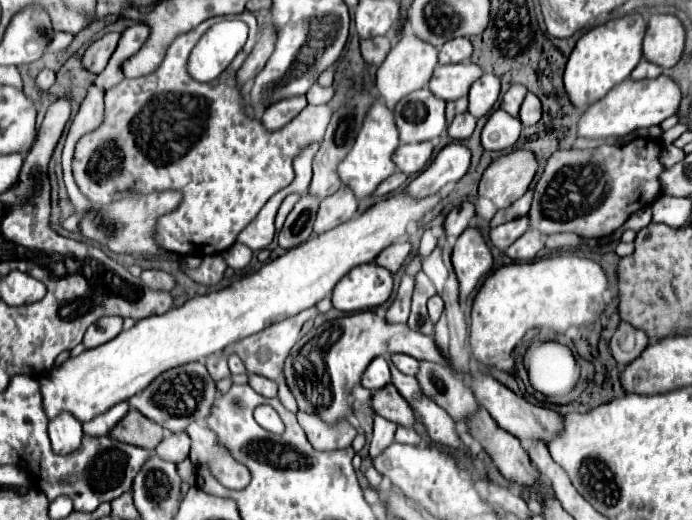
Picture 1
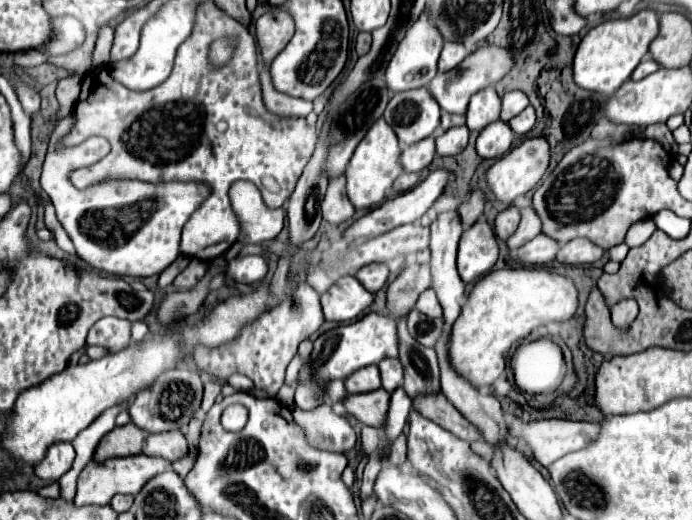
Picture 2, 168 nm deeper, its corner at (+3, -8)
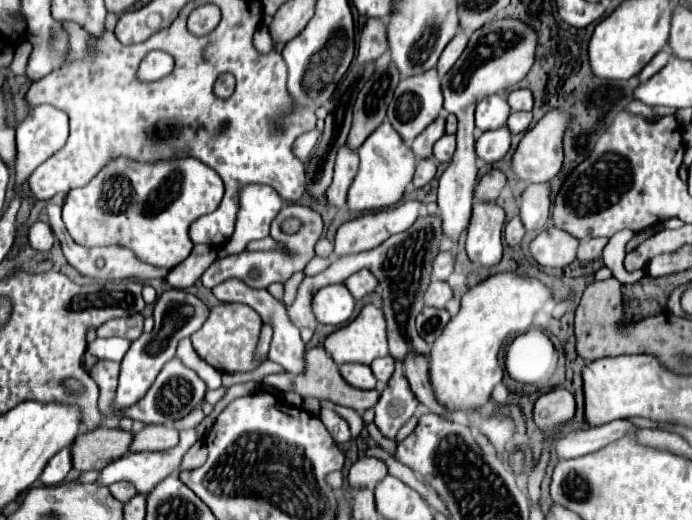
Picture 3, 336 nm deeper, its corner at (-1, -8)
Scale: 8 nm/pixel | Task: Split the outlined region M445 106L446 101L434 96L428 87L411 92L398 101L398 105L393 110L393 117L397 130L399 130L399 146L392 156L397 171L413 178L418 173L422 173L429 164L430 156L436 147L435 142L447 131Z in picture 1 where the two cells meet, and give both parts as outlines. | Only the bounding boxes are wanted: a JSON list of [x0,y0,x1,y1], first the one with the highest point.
[[393,87,447,143],[392,141,436,178]]

